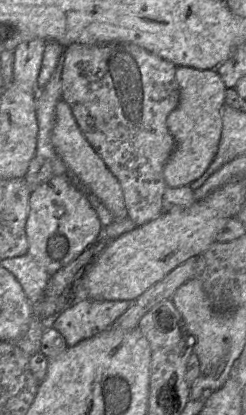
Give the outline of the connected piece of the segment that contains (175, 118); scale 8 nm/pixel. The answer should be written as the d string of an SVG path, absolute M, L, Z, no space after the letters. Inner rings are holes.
M176 66L175 77L179 87L179 102L166 119L175 142L174 150L163 168L167 187L189 186L207 170L218 150L222 107L225 104L226 86L216 69L199 70Z

